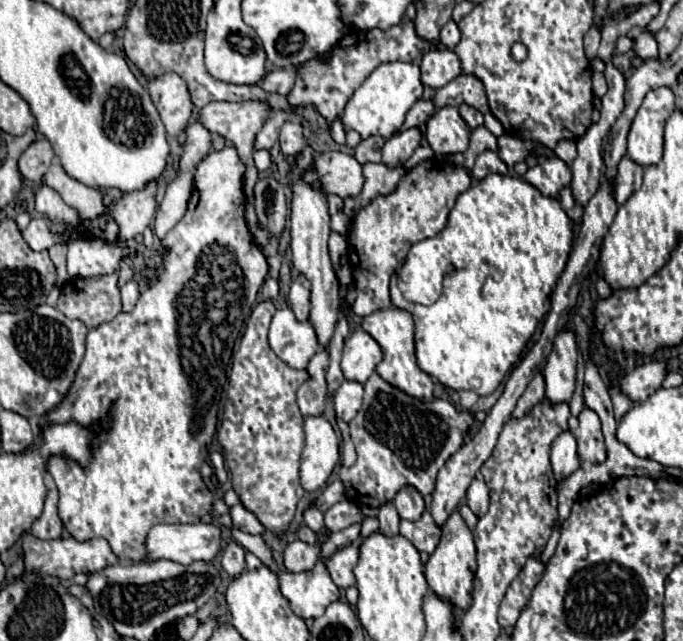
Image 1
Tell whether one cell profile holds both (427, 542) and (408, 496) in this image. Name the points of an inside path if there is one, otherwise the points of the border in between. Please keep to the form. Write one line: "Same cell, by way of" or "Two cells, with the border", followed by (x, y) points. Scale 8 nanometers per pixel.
Two cells, with the border (400, 520), (419, 521), (419, 519), (421, 519), (423, 513), (427, 509)

